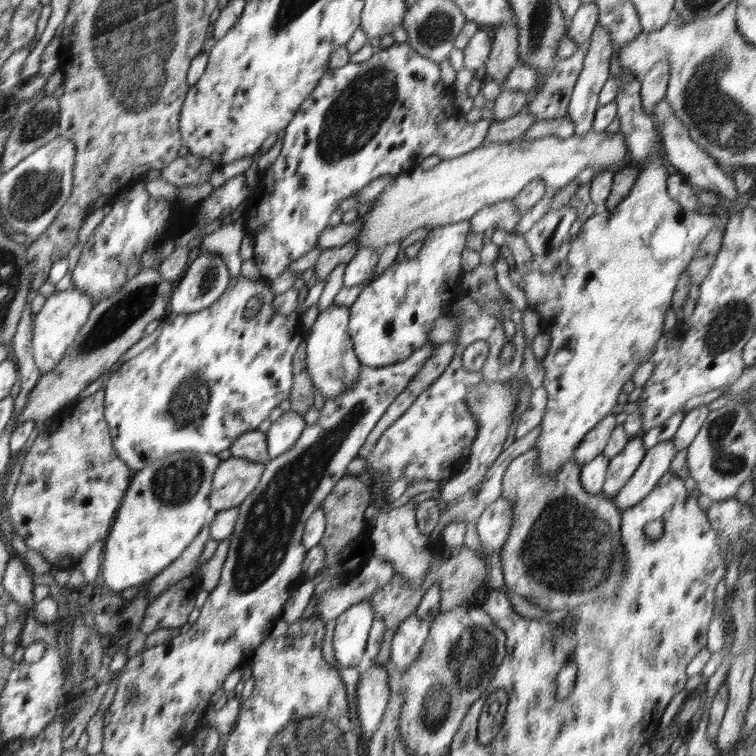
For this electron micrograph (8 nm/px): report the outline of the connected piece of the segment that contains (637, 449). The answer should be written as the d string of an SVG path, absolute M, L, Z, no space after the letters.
M642 434L632 437L625 444L624 450L609 460L601 495L611 499L618 495L642 463L646 452Z

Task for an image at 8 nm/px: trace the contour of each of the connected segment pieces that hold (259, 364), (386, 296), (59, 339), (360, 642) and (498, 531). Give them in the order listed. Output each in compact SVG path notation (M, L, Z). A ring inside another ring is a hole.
M240 276L238 279L231 278L228 288L224 294L208 308L198 312L188 312L182 314L168 313L160 336L156 341L145 349L142 353L123 363L120 368L111 374L111 377L104 383L104 420L108 423L109 433L112 439L114 450L118 459L121 459L130 469L140 471L144 466L154 463L156 460L180 451L192 451L200 453L218 453L230 449L232 443L243 434L258 429L258 426L269 417L270 412L279 406L282 400L289 398L293 383L293 355L300 343L304 340L305 330L300 323L300 315L295 310L287 315L282 315L272 308L274 295L270 289L270 282L264 278L261 280L250 280ZM257 296L261 300L260 310L248 318L244 316L244 309L247 302Z
M469 220L456 224L445 224L430 230L423 240L422 249L412 259L404 256L402 261L394 261L390 267L370 281L360 292L355 302L349 308L349 335L354 352L362 365L383 367L399 363L414 354L419 348L428 344L428 333L435 320L448 314L451 308L465 294L462 289L461 253L464 252L466 236L469 233Z
M71 287L64 291L53 292L45 300L41 310L34 314L31 334L32 358L41 374L50 372L59 366L64 355L70 350L76 335L90 318L94 306L93 298L86 291Z
M368 600L353 604L332 625L334 658L340 666L354 667L367 647L375 616Z
M499 497L489 504L476 524L477 536L483 551L491 556L492 552L500 552L512 532L514 511L511 502Z

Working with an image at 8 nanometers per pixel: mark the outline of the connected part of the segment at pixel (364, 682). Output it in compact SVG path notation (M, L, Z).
M380 665L368 666L359 672L356 684L356 714L358 727L366 738L370 738L386 712L392 694L393 681L388 668Z

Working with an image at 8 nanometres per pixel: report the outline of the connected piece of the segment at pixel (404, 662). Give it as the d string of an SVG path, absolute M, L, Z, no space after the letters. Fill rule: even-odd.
M416 614L406 617L395 630L391 640L389 663L403 671L415 662L428 636L431 623L420 620Z

